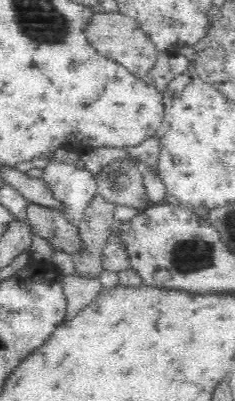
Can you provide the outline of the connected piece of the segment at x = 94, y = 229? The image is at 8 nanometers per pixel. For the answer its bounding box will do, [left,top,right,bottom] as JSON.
[72,193,115,275]

